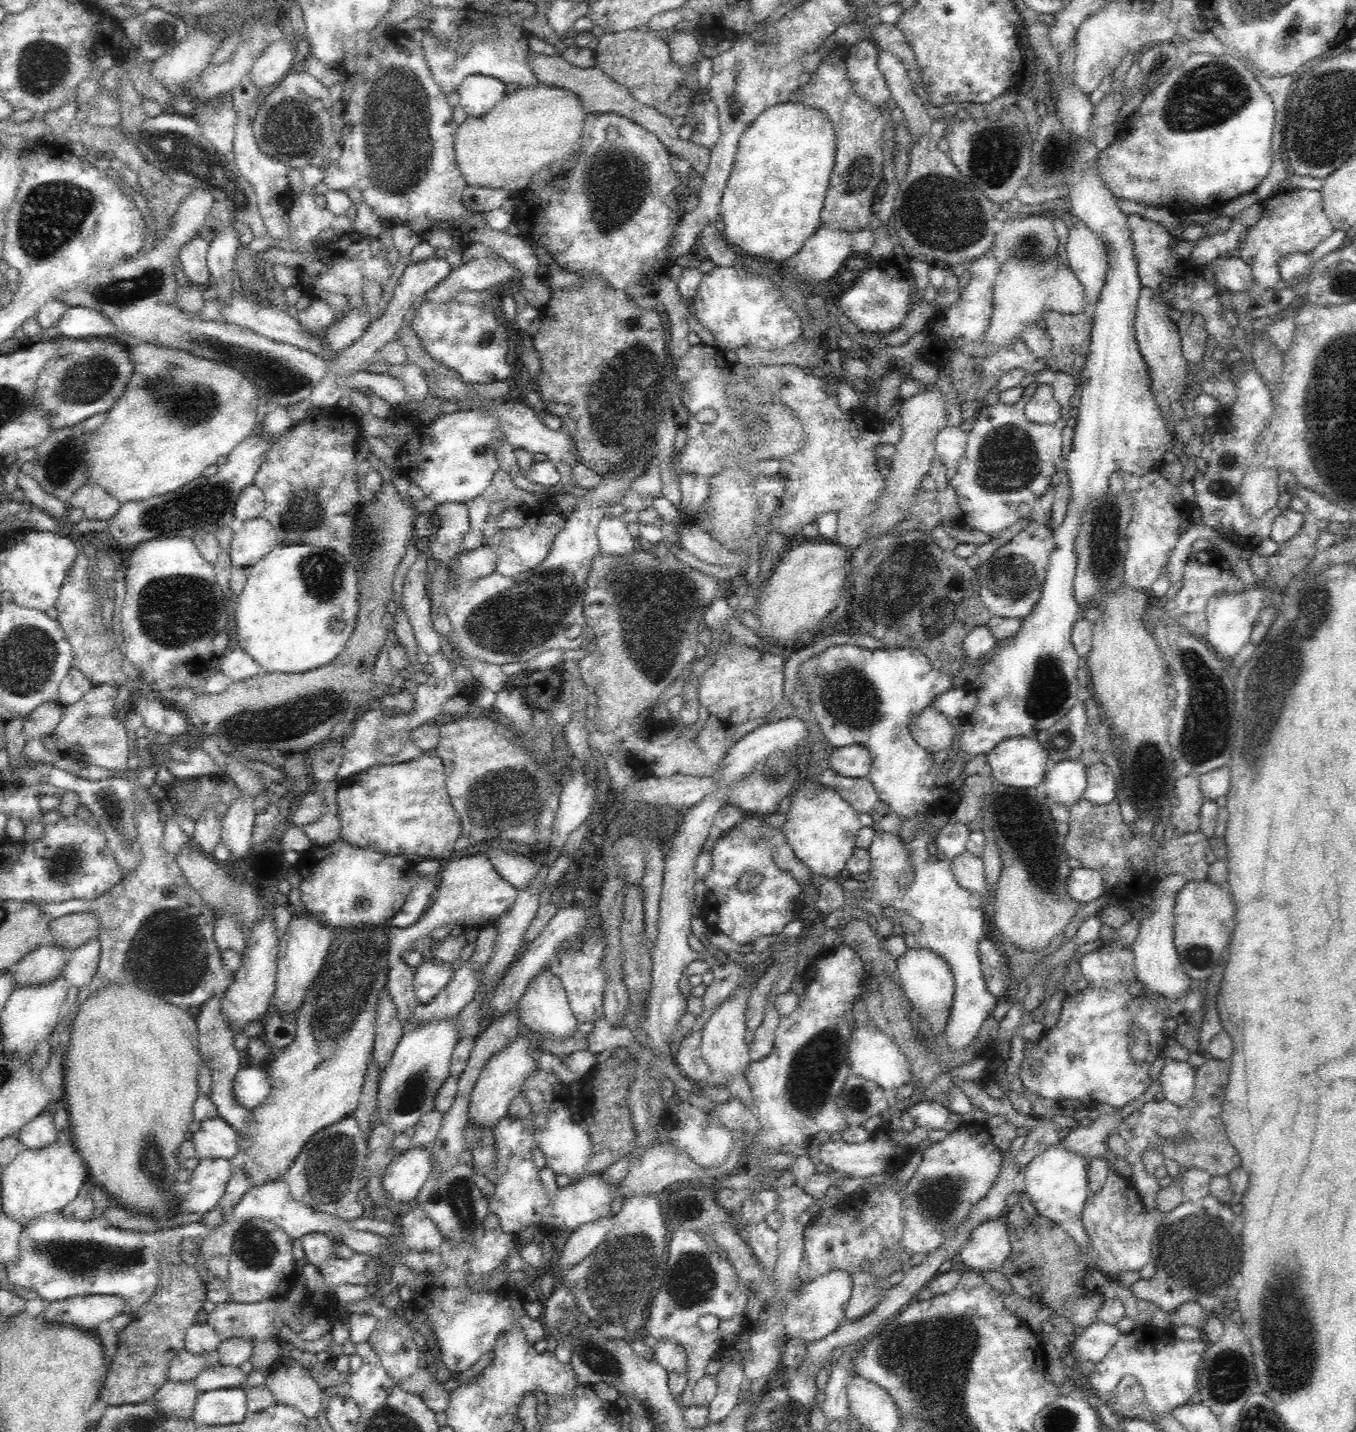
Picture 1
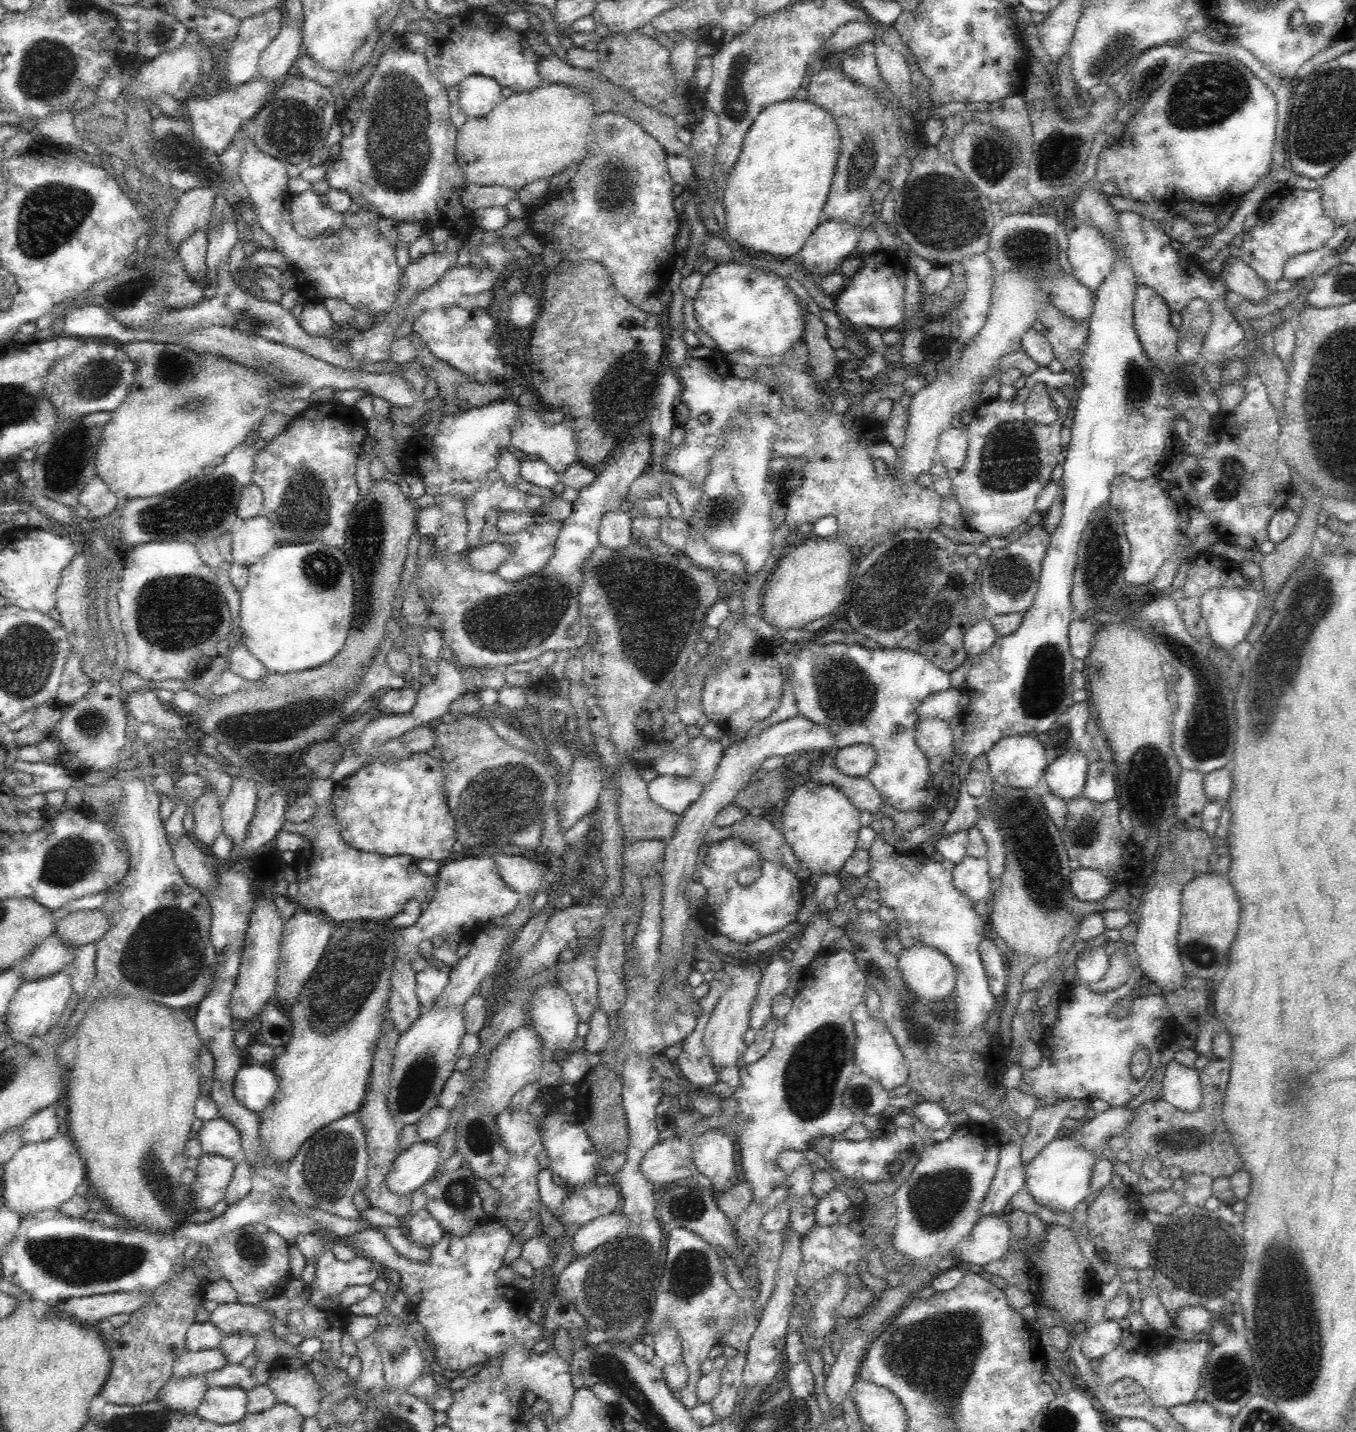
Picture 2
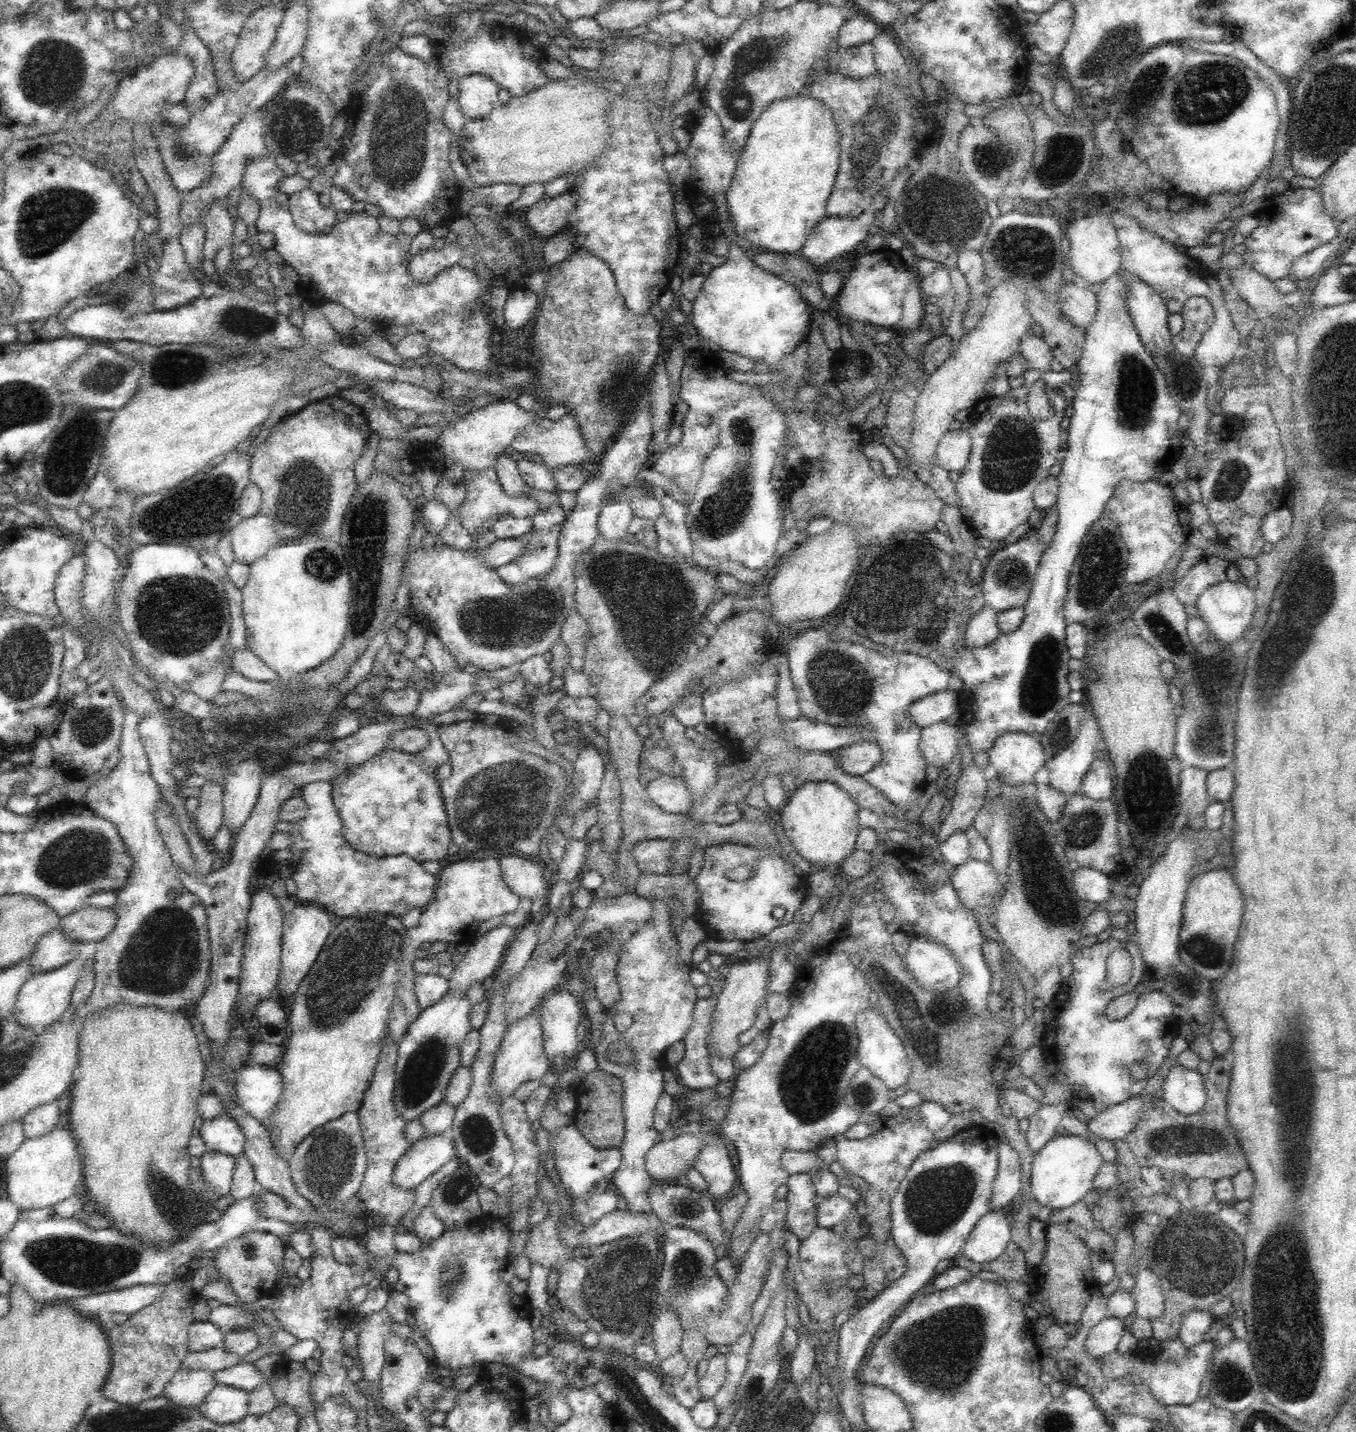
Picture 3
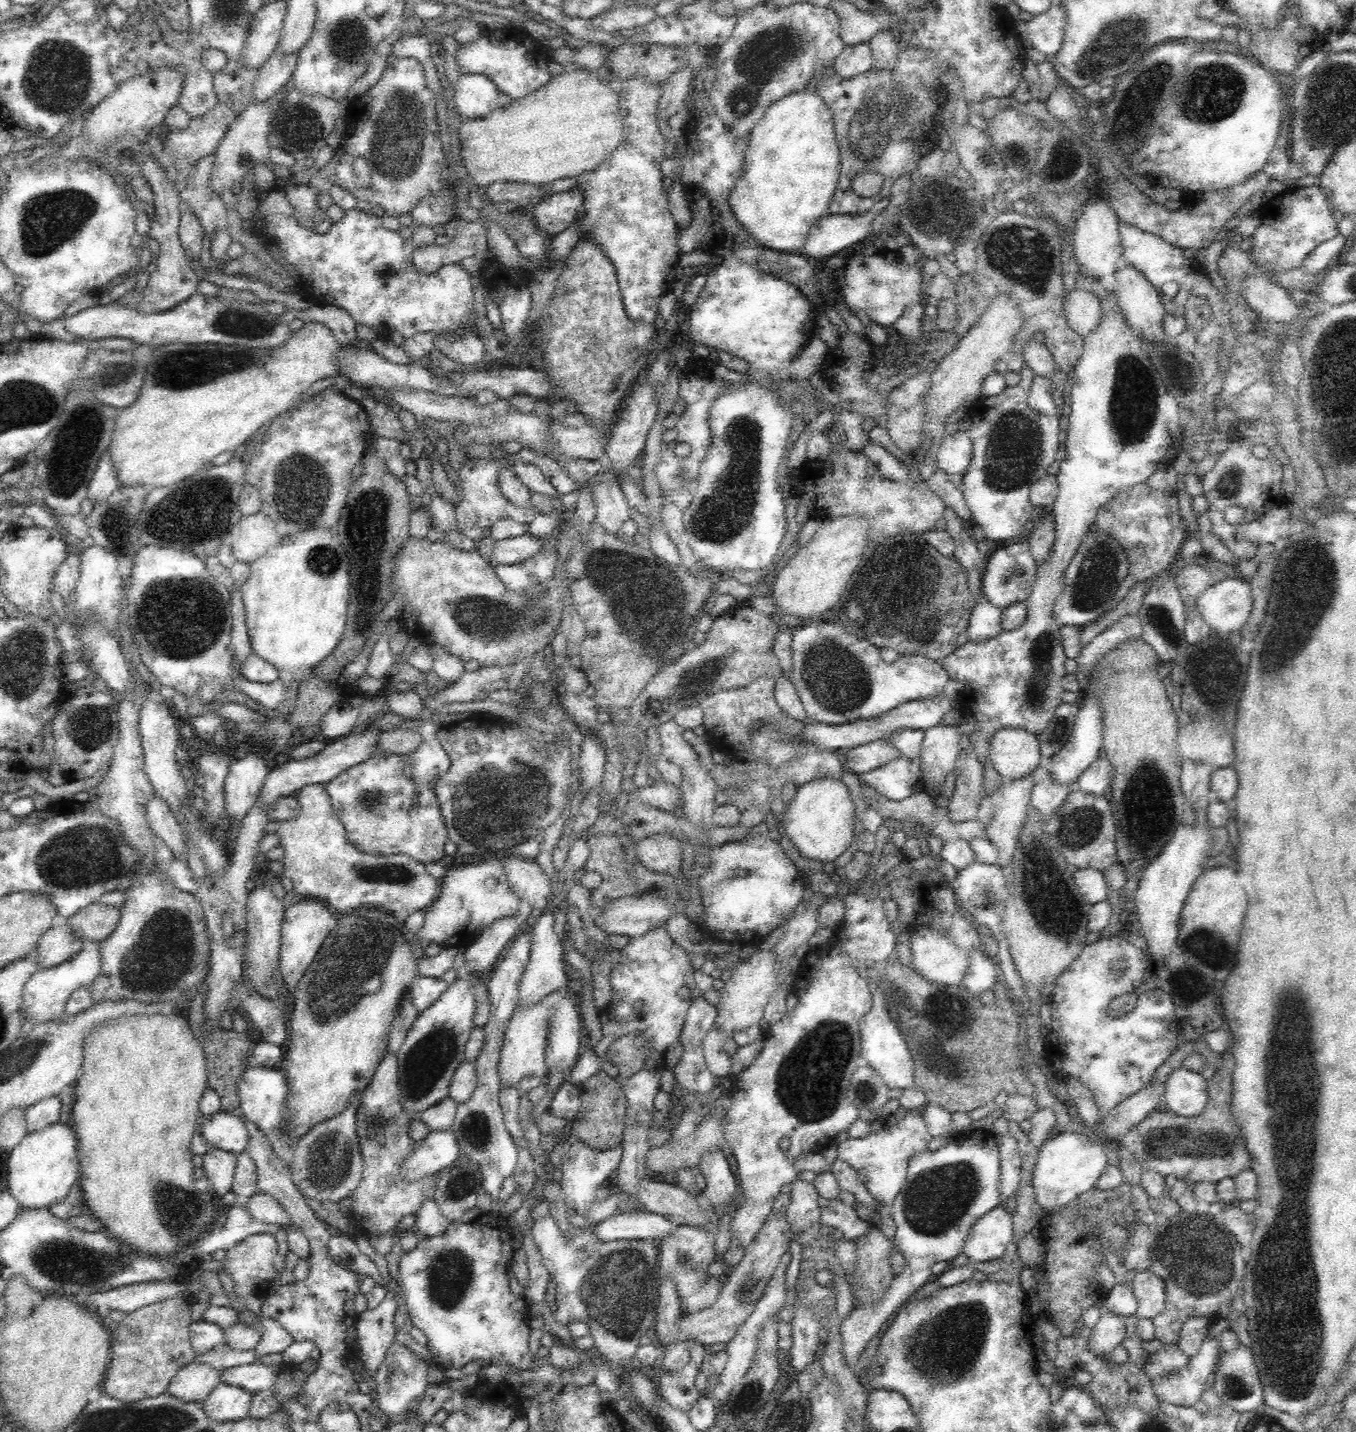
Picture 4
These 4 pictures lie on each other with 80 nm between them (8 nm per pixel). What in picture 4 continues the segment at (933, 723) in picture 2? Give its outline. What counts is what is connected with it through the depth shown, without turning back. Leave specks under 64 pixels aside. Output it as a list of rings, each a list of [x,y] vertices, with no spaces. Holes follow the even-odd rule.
[[[938,724],[924,731],[921,744],[921,769],[924,783],[938,786],[954,770],[961,752],[959,726]]]

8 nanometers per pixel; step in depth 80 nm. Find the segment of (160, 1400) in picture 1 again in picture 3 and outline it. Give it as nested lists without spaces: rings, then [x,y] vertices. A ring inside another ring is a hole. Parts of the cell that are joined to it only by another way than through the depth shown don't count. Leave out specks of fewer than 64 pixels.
[[[180,1369],[166,1384],[162,1395],[178,1406],[198,1407],[216,1385],[213,1372]]]

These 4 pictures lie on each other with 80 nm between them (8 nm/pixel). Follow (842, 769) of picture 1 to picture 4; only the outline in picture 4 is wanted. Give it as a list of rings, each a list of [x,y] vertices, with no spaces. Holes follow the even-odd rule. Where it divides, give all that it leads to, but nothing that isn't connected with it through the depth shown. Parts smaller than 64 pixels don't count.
[[[874,740],[843,752],[846,771],[860,776],[874,775],[890,758],[898,756],[898,749],[885,740]]]

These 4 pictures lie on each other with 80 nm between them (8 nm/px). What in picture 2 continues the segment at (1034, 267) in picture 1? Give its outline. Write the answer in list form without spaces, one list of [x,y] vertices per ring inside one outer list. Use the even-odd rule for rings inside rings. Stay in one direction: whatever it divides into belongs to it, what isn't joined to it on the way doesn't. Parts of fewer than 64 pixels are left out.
[[[1014,268],[995,276],[992,286],[992,300],[984,326],[979,333],[962,350],[958,366],[950,373],[938,372],[938,376],[913,394],[908,410],[908,424],[904,444],[897,451],[898,463],[891,470],[900,483],[911,483],[917,480],[922,472],[929,472],[937,462],[938,438],[944,430],[951,427],[950,421],[971,403],[977,402],[979,393],[976,386],[990,374],[998,358],[1015,352],[1021,346],[1022,335],[1032,327],[1037,319],[1037,308],[1040,303],[1050,301],[1056,309],[1074,320],[1088,320],[1092,314],[1094,294],[1070,272],[1060,270],[1052,274],[1050,280],[1037,280],[1020,268]]]

